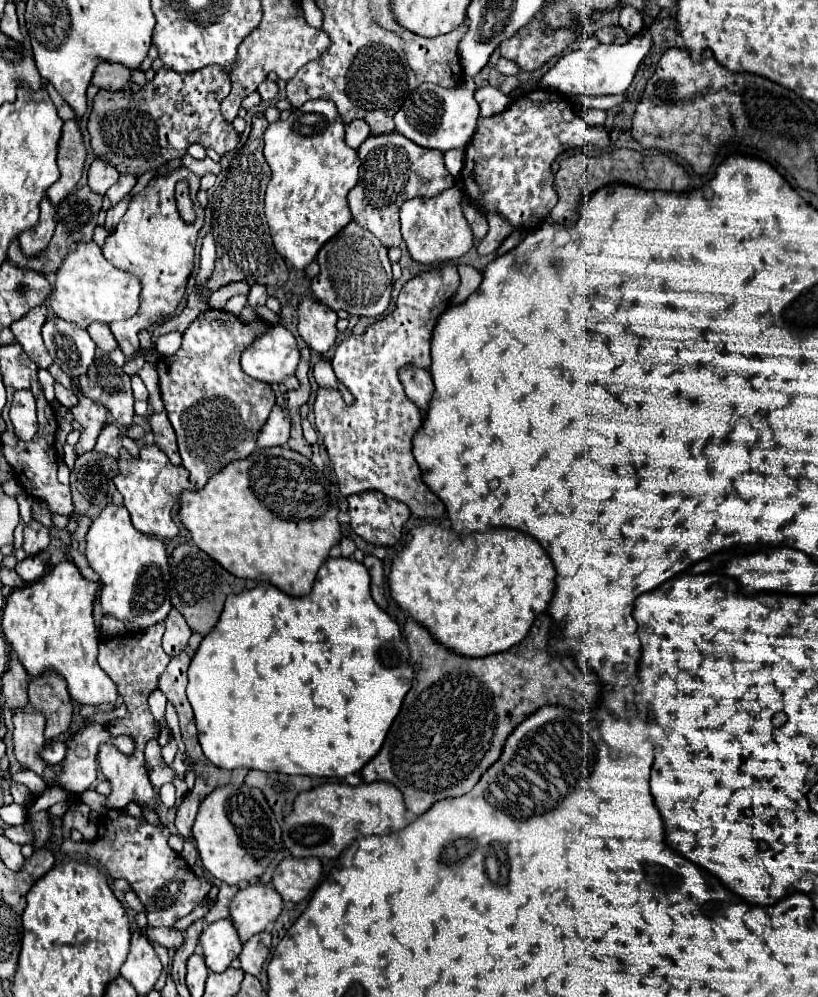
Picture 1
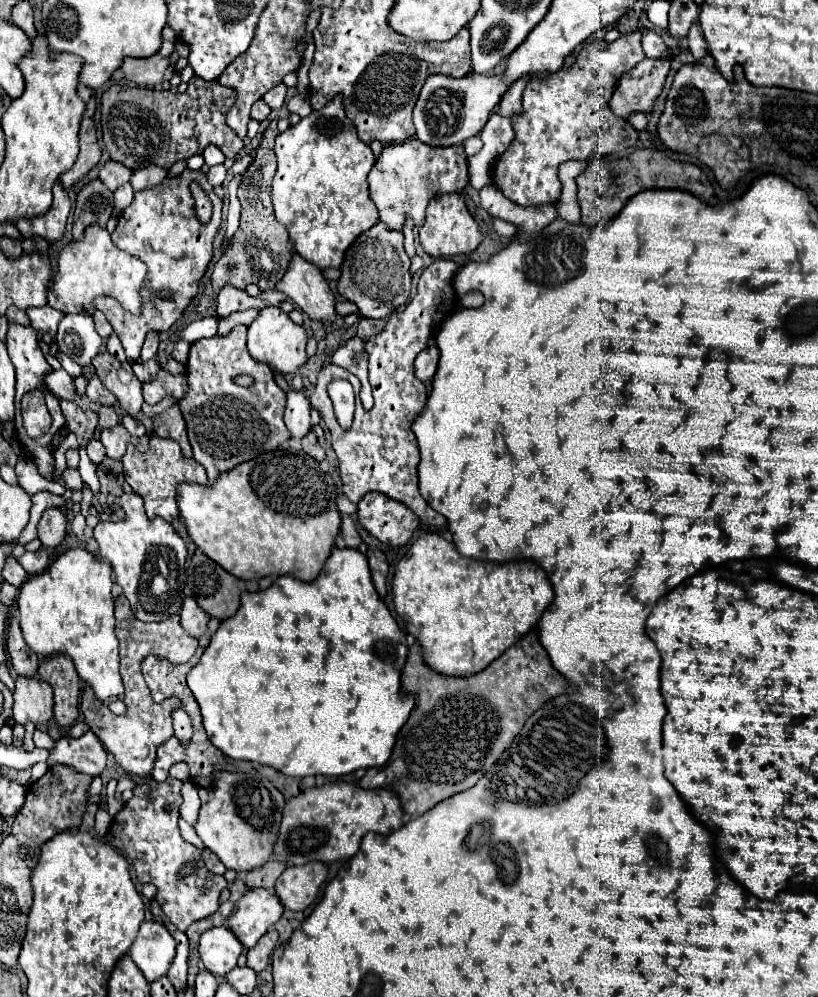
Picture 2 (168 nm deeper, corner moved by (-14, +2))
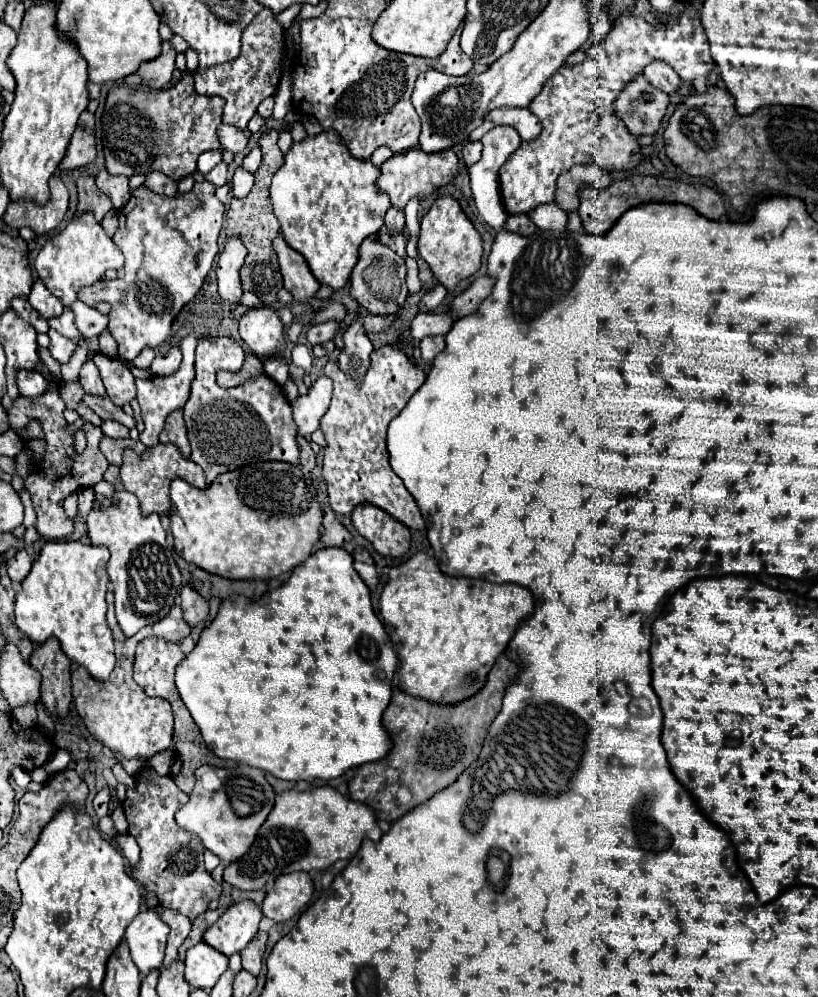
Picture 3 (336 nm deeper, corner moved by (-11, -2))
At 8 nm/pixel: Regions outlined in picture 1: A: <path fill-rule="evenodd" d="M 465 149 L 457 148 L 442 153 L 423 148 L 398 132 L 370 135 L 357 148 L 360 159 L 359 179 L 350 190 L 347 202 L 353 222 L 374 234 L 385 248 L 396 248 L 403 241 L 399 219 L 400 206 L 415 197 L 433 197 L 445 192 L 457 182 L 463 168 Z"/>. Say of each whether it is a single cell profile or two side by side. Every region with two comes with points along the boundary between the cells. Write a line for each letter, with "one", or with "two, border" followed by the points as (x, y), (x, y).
A: two, border (444, 153), (442, 160), (445, 169), (456, 180)

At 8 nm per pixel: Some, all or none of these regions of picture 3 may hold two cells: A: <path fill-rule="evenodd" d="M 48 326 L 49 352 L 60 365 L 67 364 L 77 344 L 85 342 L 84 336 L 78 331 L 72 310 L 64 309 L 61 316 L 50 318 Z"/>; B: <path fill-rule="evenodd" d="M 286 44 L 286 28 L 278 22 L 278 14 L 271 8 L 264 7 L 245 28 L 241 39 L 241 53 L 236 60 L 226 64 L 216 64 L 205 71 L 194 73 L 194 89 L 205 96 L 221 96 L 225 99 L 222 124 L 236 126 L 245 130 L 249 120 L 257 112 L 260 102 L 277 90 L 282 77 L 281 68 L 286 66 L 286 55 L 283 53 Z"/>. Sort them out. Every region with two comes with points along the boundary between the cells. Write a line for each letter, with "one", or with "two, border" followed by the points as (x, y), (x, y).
A: two, border (50, 329), (54, 329), (77, 343)
B: one

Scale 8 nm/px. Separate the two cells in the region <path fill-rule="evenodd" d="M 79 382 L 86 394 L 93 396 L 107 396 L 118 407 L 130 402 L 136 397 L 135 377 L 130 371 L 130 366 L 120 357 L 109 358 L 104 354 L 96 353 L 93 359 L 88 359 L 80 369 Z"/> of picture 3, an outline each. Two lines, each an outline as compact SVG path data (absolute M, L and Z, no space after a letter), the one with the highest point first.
M96 353L92 360L105 386L106 396L118 407L130 404L136 397L136 379L128 363L120 357L109 358L101 353Z
M86 360L80 370L81 372L78 381L81 383L86 394L91 394L93 396L106 396L105 386L103 381L101 381L98 368L95 367L93 360Z

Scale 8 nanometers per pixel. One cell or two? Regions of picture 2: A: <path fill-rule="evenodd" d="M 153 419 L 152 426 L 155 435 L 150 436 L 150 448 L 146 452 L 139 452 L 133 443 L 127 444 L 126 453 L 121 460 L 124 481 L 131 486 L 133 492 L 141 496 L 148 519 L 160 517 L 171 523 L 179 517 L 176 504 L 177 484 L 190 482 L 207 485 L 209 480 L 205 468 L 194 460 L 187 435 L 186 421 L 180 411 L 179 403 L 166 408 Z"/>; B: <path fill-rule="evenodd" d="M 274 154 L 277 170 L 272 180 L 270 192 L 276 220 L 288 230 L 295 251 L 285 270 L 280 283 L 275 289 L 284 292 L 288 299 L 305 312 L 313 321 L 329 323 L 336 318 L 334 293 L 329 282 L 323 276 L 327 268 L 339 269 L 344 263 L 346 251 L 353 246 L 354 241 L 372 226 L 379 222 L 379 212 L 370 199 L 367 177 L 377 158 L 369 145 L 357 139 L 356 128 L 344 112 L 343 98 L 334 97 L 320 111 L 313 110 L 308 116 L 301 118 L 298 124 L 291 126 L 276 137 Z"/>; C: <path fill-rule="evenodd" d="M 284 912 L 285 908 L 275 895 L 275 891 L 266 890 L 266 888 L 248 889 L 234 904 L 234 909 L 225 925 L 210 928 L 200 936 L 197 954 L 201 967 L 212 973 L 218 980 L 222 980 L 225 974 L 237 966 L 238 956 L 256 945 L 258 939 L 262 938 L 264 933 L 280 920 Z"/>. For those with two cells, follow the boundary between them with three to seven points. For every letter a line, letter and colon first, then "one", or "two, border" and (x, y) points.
A: two, border (155, 435), (174, 440), (187, 457), (192, 457)
B: two, border (294, 251), (308, 260), (322, 270)
C: two, border (224, 925), (235, 937), (246, 949)

